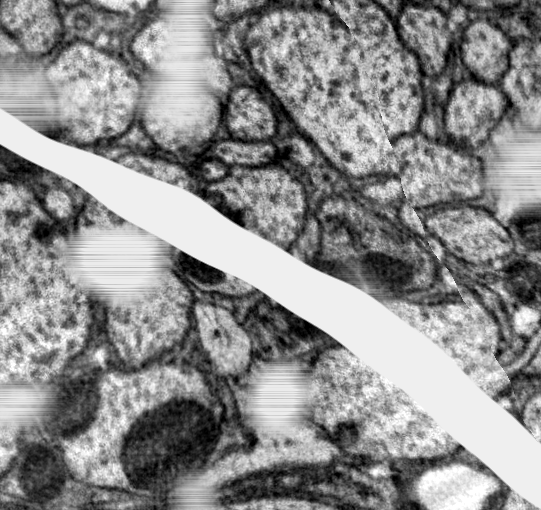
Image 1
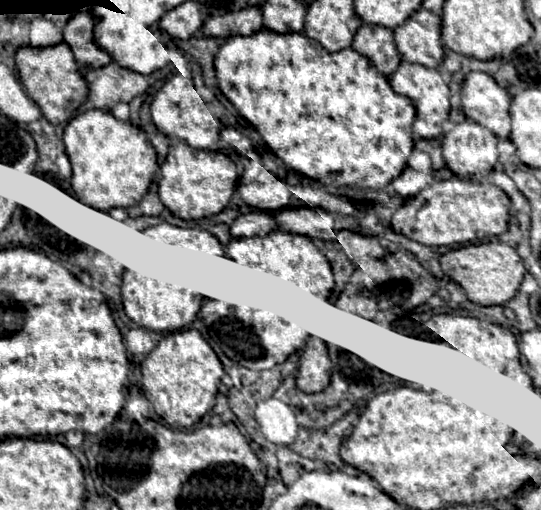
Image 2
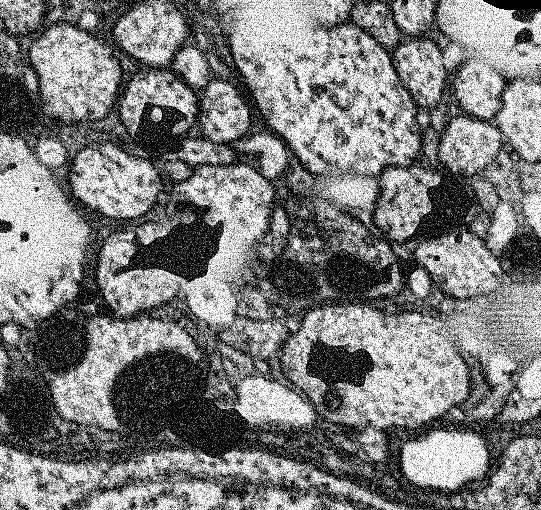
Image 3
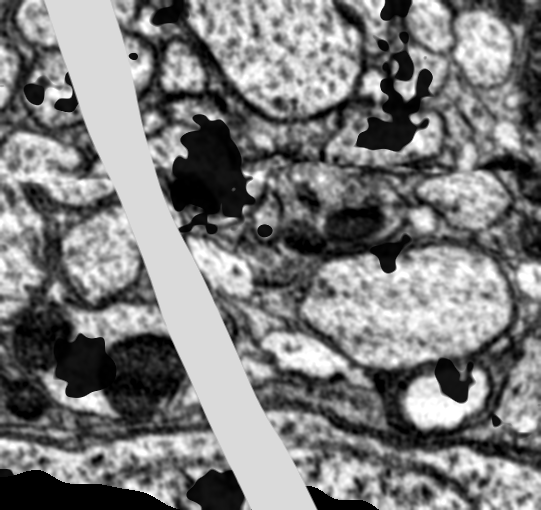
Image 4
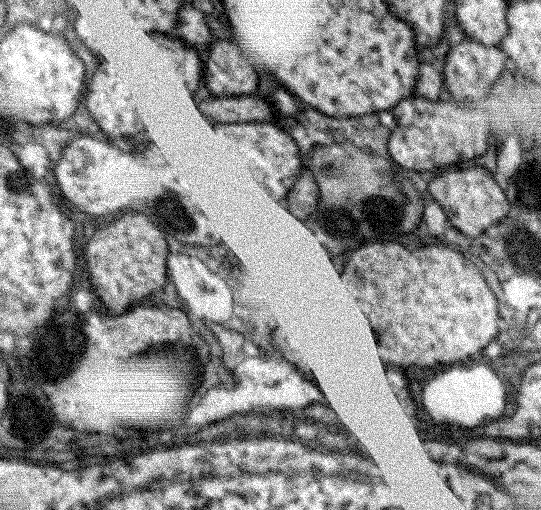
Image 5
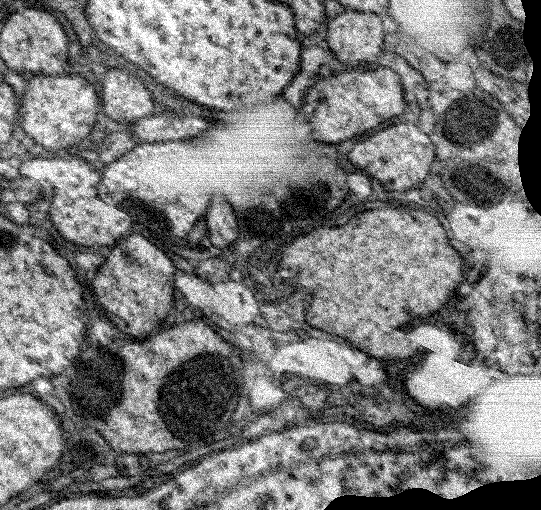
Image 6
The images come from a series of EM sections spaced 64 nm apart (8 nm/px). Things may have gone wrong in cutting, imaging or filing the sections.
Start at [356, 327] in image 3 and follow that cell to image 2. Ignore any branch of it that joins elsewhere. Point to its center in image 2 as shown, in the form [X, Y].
[467, 444]

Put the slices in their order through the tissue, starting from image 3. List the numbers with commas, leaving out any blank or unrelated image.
3, 1, 5, 4, 6, 2

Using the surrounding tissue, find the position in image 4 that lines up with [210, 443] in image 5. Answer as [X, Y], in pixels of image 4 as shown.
[198, 427]

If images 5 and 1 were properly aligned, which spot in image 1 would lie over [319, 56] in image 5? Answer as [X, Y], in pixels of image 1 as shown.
[344, 108]

